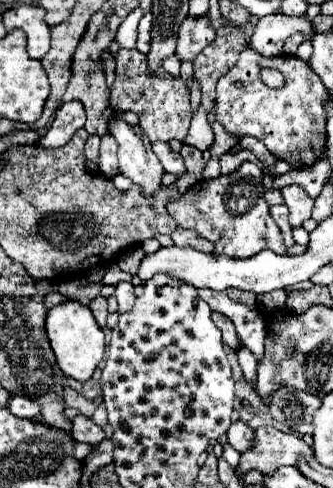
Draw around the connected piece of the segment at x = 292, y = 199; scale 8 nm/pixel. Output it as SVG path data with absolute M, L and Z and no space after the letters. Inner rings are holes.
M287 185L281 189L285 205L289 207L289 223L291 227L301 227L305 219L311 217L313 199L309 199L301 185Z

